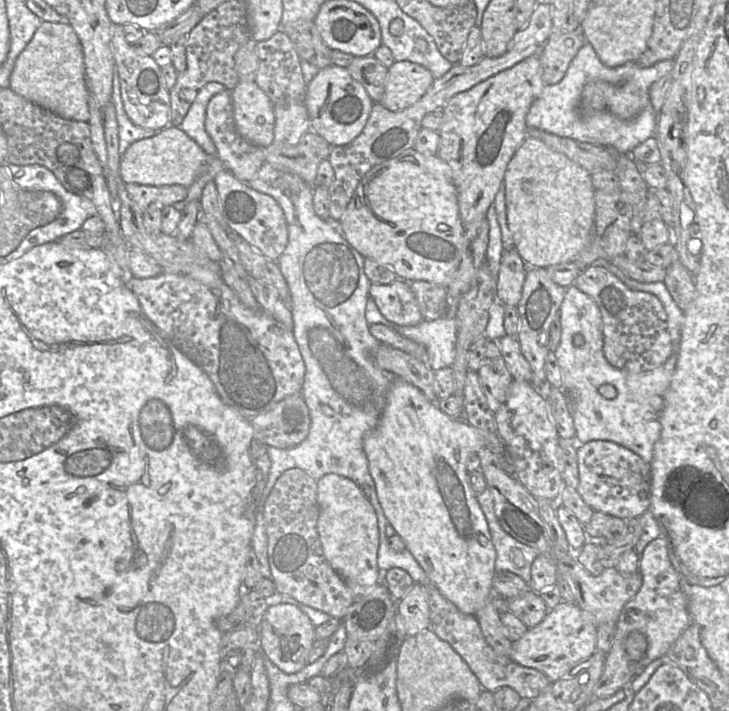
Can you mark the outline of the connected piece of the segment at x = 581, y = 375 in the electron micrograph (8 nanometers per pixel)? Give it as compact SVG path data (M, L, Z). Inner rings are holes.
M600 259L594 265L603 266L630 289L648 292L661 301L667 314L672 354L656 369L641 373L630 373L612 366L603 353L602 317L598 306L587 294L571 285L565 289L565 296L558 311L562 333L554 354L561 370L560 389L569 397L575 428L574 438L578 443L592 440L612 441L633 451L649 464L654 444L661 432L660 414L664 408L662 395L671 382L677 363L684 312L677 306L663 281L638 282L627 276L610 260ZM575 334L583 337L581 346L574 345ZM603 384L610 384L616 388L615 398L606 399L599 393L598 388Z

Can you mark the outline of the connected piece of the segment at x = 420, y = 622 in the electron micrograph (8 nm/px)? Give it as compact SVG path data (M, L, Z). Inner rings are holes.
M414 584L406 595L396 603L392 626L404 638L428 629L430 624L429 603L421 584Z

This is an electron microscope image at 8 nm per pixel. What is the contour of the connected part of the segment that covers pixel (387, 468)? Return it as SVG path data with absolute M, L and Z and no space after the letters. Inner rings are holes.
M393 379L377 426L363 442L377 499L388 523L422 567L428 582L461 612L476 615L493 595L496 551L487 519L468 479L468 458L486 448L483 433L441 411L413 384Z

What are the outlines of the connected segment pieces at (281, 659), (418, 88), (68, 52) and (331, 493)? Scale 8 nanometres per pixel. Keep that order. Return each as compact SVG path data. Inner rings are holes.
M272 604L266 610L258 628L258 650L281 671L293 674L308 664L315 638L315 627L309 617L292 604Z
M397 61L388 68L384 92L379 103L390 111L400 111L415 104L434 81L424 66Z
M43 22L16 59L8 88L64 119L88 122L89 91L86 86L83 51L72 26Z
M337 474L317 480L317 502L317 532L324 557L348 585L355 601L383 581L377 565L380 539L375 509L359 485Z

